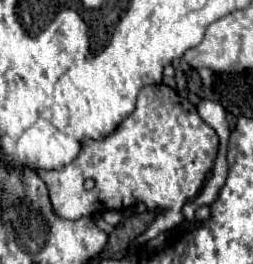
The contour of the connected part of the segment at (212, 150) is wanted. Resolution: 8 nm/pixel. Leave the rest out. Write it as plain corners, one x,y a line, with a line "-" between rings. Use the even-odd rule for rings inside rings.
160,83
160,85
146,85
140,89
134,111
110,135
106,135
104,139
84,139
80,155
72,163
68,163
62,169
52,169
52,171
36,169
36,173
48,185
50,201
54,203
54,211
66,219
90,217
92,213
104,213
104,211
112,211
112,209
120,211
134,203
146,203
148,209
162,209
164,213
154,219
154,225
134,241
134,245
144,245
144,243
148,243
148,235
154,237
154,235
168,231
184,221
182,205
188,199
196,197
198,191
202,189
206,173
214,165
216,153
218,153
216,131
200,119
196,107
188,99
180,97
174,89
-
86,179
96,181
94,189
90,189
90,191
84,189

